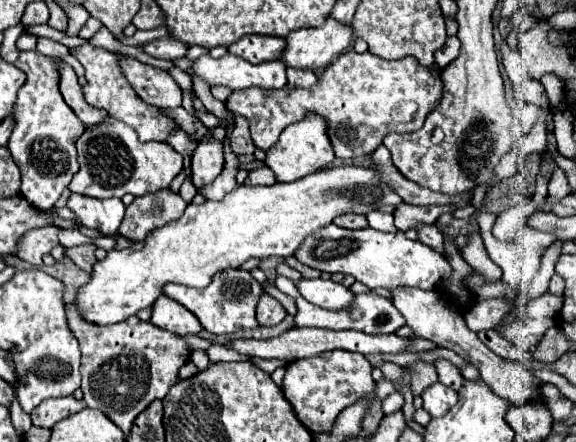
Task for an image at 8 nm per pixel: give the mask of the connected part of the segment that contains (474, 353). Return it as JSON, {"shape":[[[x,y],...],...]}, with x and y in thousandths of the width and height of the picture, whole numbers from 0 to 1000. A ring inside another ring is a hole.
{"shape":[[[694,652],[681,661],[681,683],[684,692],[698,706],[698,715],[705,719],[705,733],[715,742],[715,751],[729,765],[750,769],[760,783],[781,787],[788,792],[795,805],[802,805],[806,814],[813,814],[816,824],[823,824],[833,837],[833,851],[840,860],[854,860],[847,869],[854,869],[854,882],[861,882],[861,891],[875,891],[878,905],[885,905],[889,914],[913,914],[917,905],[927,905],[938,896],[938,878],[934,878],[934,860],[927,846],[920,846],[910,828],[903,828],[899,819],[889,814],[875,814],[865,801],[858,801],[830,760],[826,751],[819,751],[809,729],[806,715],[781,697],[774,683],[774,674],[767,674],[767,665],[757,665],[750,656],[729,656],[729,652]]]}

